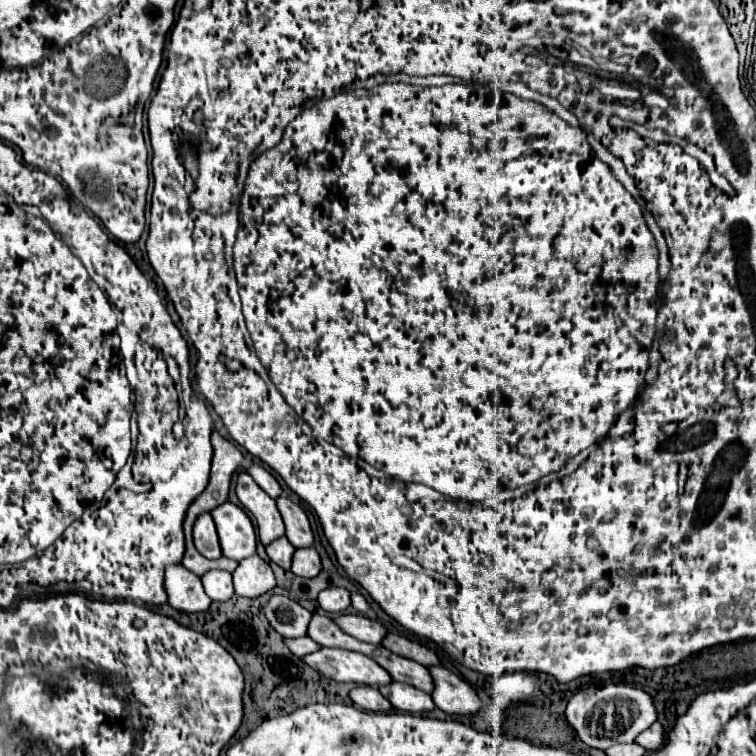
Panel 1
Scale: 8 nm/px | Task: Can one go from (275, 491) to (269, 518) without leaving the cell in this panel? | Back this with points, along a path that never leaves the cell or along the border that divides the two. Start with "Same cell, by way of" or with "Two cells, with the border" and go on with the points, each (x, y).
Two cells, with the border (244, 469), (268, 496), (275, 499)

